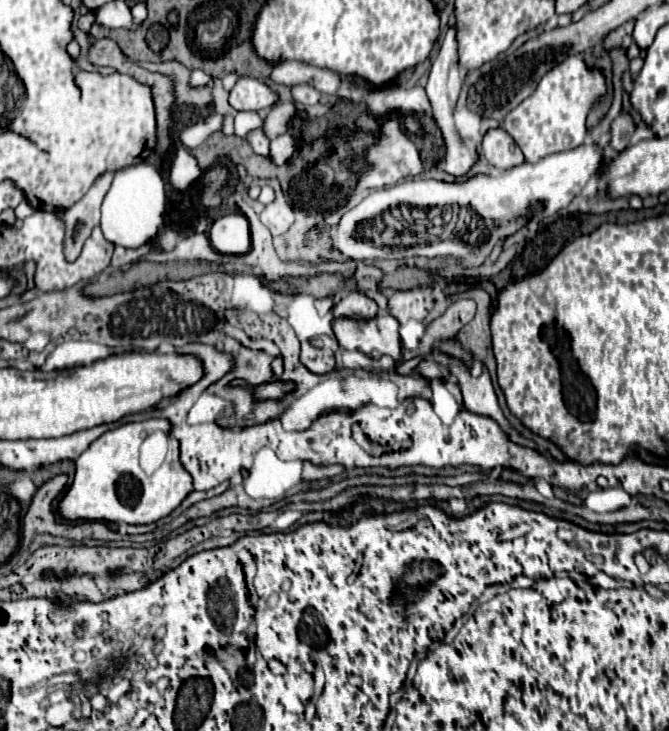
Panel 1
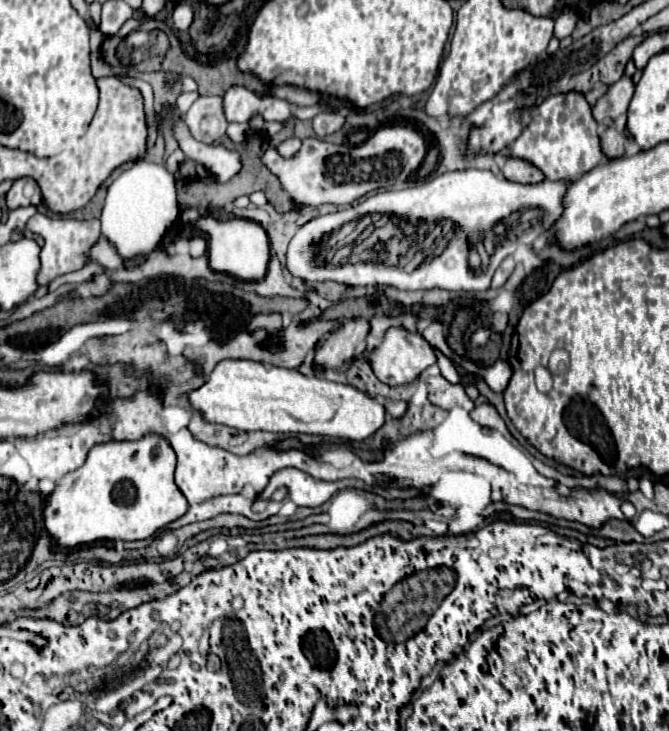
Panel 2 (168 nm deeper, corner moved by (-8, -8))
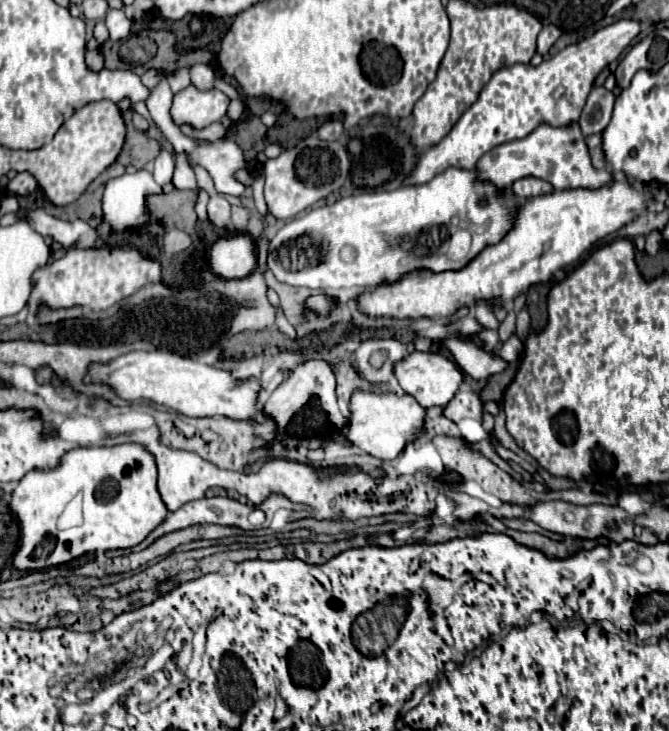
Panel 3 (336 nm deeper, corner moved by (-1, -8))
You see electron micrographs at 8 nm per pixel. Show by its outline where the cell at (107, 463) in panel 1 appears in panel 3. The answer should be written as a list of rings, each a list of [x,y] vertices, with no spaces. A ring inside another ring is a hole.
[[[139,444],[69,450],[63,460],[59,460],[59,468],[27,472],[27,476],[23,476],[11,492],[9,510],[19,518],[21,528],[21,540],[13,556],[13,566],[23,572],[37,572],[51,566],[67,564],[87,552],[133,548],[167,516],[167,508],[157,492],[155,460]],[[45,540],[53,540],[53,550],[39,554],[37,548],[43,546]]]

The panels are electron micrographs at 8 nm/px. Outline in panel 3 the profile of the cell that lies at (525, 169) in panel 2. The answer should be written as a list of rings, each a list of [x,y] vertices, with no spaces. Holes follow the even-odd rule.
[[[523,178],[513,184],[513,192],[517,198],[531,198],[531,196],[551,194],[553,186],[547,184],[545,180],[539,180],[539,178]]]

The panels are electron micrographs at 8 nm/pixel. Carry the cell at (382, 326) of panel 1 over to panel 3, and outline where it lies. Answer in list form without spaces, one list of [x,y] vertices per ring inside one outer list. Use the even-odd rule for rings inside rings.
[[[411,352],[407,354],[407,358],[403,358],[397,366],[395,366],[395,376],[399,380],[399,384],[403,386],[403,390],[411,396],[417,398],[417,402],[425,408],[431,406],[441,406],[445,408],[455,392],[461,388],[461,384],[465,382],[465,372],[459,370],[455,366],[453,360],[441,356],[441,354],[431,354],[431,352]]]

